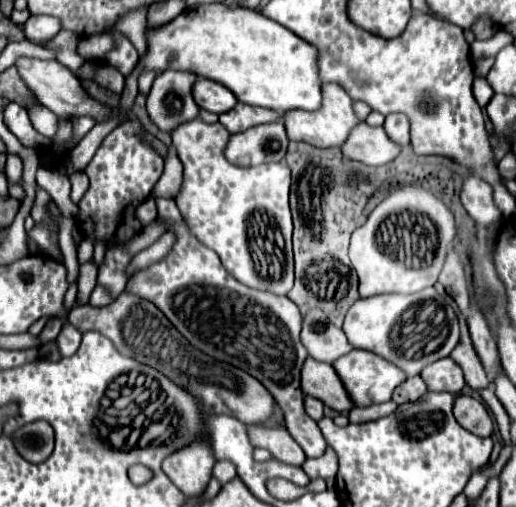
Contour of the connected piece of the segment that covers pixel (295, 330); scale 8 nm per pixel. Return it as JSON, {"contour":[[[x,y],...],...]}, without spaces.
{"contour":[[[166,215],[162,221],[168,223],[168,231],[176,237],[172,249],[146,271],[132,275],[126,289],[132,295],[154,301],[196,349],[256,377],[284,411],[286,429],[304,449],[306,457],[324,455],[324,437],[316,421],[306,415],[304,393],[300,389],[300,369],[308,353],[300,343],[302,317],[298,305],[288,297],[250,289],[230,277],[218,255],[194,237],[182,215]]]}

